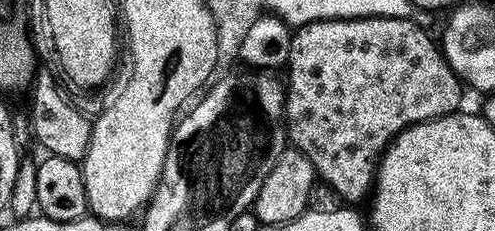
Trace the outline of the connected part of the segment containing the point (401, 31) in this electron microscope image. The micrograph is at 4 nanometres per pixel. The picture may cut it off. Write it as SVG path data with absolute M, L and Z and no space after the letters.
M363 16L361 20L313 20L310 24L301 25L292 35L292 50L288 73L288 87L286 90L286 134L289 143L298 151L303 152L312 162L317 179L322 180L339 196L339 201L350 206L358 206L362 199L365 201L371 195L374 187L374 178L378 174L378 161L395 136L401 134L405 128L414 124L435 120L441 116L451 116L463 107L462 91L464 85L450 68L450 63L442 55L442 50L437 39L434 40L426 33L427 29L417 20L392 18L391 16Z

